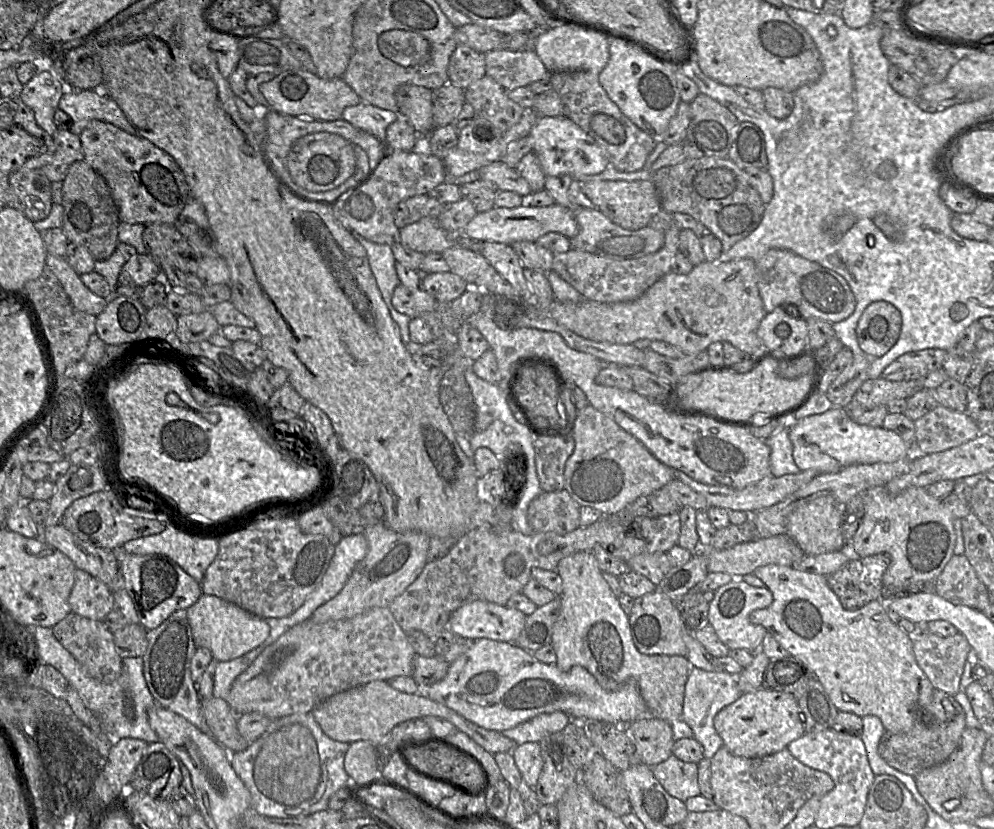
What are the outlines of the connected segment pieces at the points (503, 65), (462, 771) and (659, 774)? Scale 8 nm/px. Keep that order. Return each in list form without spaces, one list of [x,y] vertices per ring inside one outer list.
[[[497,49],[485,53],[486,75],[506,91],[550,79],[550,73],[534,51]]]
[[[430,743],[405,751],[408,761],[418,770],[451,780],[467,789],[481,791],[489,786],[484,767],[446,743]]]
[[[671,755],[654,766],[652,772],[666,792],[682,802],[701,794],[696,763],[683,762]]]

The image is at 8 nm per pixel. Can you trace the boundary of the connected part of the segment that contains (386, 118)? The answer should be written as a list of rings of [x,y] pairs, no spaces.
[[[362,102],[355,106],[347,107],[341,116],[343,120],[382,141],[387,149],[387,155],[393,150],[386,143],[387,128],[400,117],[398,111],[384,110]]]

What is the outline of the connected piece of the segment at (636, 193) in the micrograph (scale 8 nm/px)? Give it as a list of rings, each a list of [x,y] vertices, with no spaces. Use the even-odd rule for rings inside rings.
[[[651,179],[587,181],[581,184],[581,188],[596,209],[615,224],[628,230],[648,226],[651,218],[661,210],[659,196]]]

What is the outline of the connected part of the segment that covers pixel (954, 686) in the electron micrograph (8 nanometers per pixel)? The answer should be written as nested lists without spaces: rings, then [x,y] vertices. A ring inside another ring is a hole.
[[[919,632],[914,636],[913,652],[917,664],[929,679],[934,689],[955,696],[961,691],[960,681],[966,661],[973,657],[972,648],[960,633],[943,637],[928,632]]]

